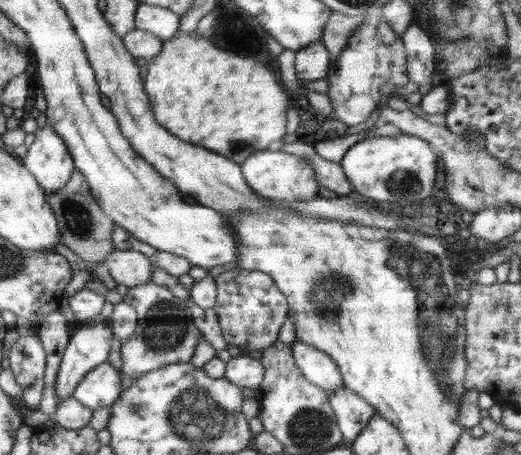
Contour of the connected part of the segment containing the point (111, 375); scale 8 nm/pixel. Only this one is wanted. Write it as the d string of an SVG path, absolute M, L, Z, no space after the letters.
M108 362L102 363L82 376L72 398L93 410L111 407L121 397L121 374Z

